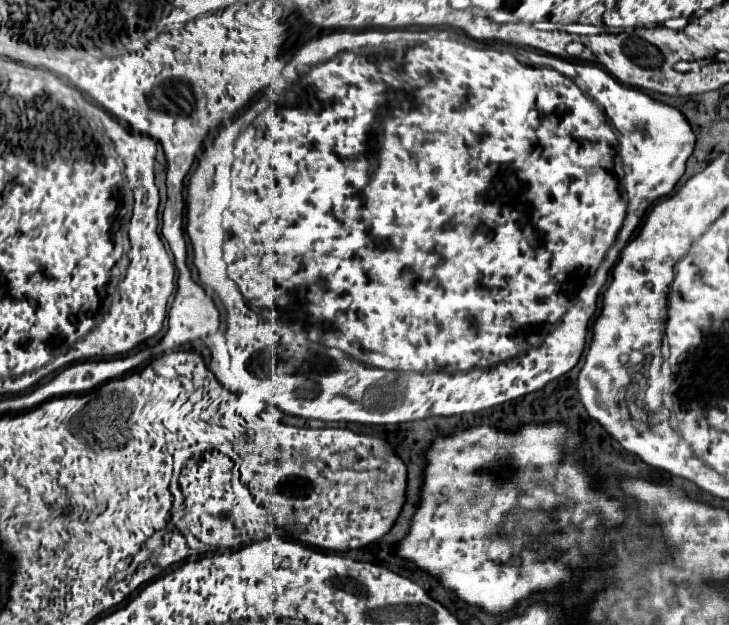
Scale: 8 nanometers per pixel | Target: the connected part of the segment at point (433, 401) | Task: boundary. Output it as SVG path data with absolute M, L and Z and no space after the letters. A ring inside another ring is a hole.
M448 29L371 30L369 36L371 38L369 38L367 46L361 46L357 50L343 50L343 52L331 56L327 62L315 62L315 64L325 64L325 66L307 66L313 62L307 62L307 56L303 60L303 54L301 54L301 58L299 58L299 54L295 54L287 66L289 82L283 90L277 92L275 100L253 102L247 106L250 108L245 108L239 113L239 117L229 124L221 125L215 140L197 158L197 168L191 174L189 184L187 184L187 228L185 230L187 230L191 246L193 246L193 264L199 272L199 280L215 290L215 294L221 298L225 312L227 312L225 314L225 322L227 322L226 354L211 357L209 368L217 380L232 393L238 395L248 393L253 396L257 394L263 402L279 406L285 414L293 414L293 416L301 416L301 418L315 418L315 420L323 420L323 422L399 424L399 422L423 420L429 416L475 414L485 408L499 406L503 402L509 402L519 396L541 390L547 382L563 376L579 362L585 342L587 342L589 320L593 318L593 314L597 310L597 298L599 298L601 288L605 286L609 270L617 262L621 250L633 236L635 228L641 224L649 206L655 204L659 198L667 196L675 188L679 178L683 176L685 162L695 148L695 134L693 134L689 122L685 120L685 116L677 108L651 98L643 90L635 90L635 88L621 84L619 80L615 80L607 70L603 70L597 64L563 60L563 58L555 58L555 56L549 56L541 51L520 48L518 54L525 53L528 59L528 61L522 62L508 51L508 46L511 45L480 42ZM479 42L484 45L488 44L488 48L477 48ZM293 74L299 80L291 86ZM607 118L617 128L621 142L617 140L617 134L611 128L611 124L607 122ZM619 146L621 146L623 162L619 156ZM623 164L627 168L625 188L623 188ZM261 312L279 324L287 324L295 330L305 332L307 338L313 342L309 342L305 338L303 340L297 340L297 338L285 340L279 334L279 328L275 328L275 324L265 320ZM387 396L397 398L397 402L395 400L379 402L379 398L387 398Z

